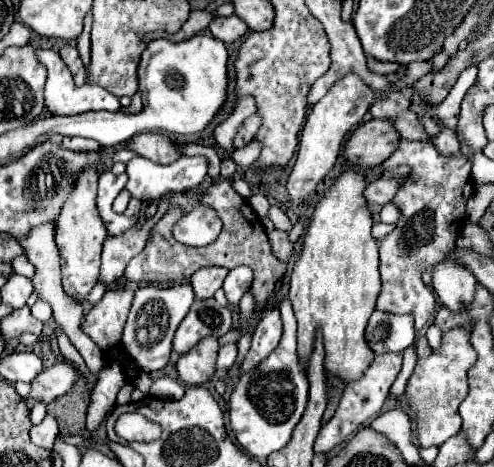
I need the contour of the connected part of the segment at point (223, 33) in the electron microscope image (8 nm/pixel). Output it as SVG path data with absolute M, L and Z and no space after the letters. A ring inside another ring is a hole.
M233 14L233 16L227 16L227 18L215 16L215 18L211 20L211 24L209 24L209 30L211 30L211 34L213 34L215 38L223 40L225 44L231 44L233 40L245 36L245 32L247 32L249 28L247 28L247 24L245 24L239 16Z

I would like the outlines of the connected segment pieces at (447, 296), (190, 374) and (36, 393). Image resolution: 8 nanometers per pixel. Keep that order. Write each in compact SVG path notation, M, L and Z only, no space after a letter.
M445 260L433 270L433 290L441 302L451 312L465 310L475 296L477 280L463 266L455 266L455 262Z
M203 338L199 346L193 346L187 354L177 360L177 372L181 382L187 386L205 384L215 374L215 360L217 360L217 338Z
M59 362L51 368L45 368L35 382L31 382L31 392L27 394L27 398L23 398L27 402L29 408L35 406L35 402L53 402L55 398L63 396L79 378L77 368L71 362Z

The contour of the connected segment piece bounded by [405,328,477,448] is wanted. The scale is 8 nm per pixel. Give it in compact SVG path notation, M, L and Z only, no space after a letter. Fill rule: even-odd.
M453 328L443 334L441 350L425 360L419 360L415 372L407 382L407 396L411 408L417 412L417 440L419 446L441 446L445 440L461 430L461 416L457 412L459 404L467 396L467 370L475 364L477 354L471 350L469 332L463 328Z

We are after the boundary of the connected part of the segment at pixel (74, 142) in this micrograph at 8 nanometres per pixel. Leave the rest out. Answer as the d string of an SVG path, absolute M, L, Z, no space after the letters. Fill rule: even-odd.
M64 137L63 146L71 151L99 151L102 146L95 140L81 137Z

